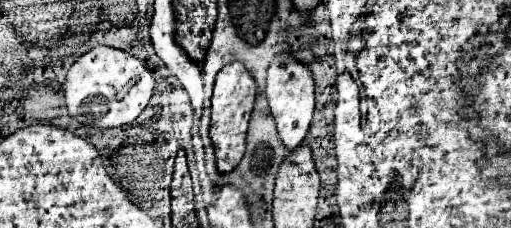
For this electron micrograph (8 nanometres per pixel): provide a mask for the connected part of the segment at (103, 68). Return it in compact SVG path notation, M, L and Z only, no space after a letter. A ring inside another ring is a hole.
M96 46L90 52L82 54L68 70L64 82L66 106L70 116L94 128L116 128L134 122L148 106L152 90L152 70L132 54L110 46Z

